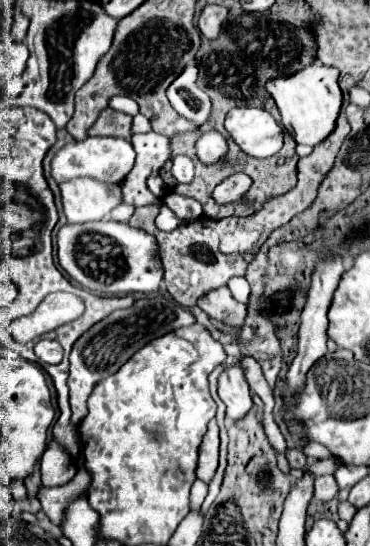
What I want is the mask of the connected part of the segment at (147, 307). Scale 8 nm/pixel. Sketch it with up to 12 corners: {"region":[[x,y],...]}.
{"region":[[140,298],[70,352],[72,422],[96,382],[156,336],[196,322],[172,298]]}

